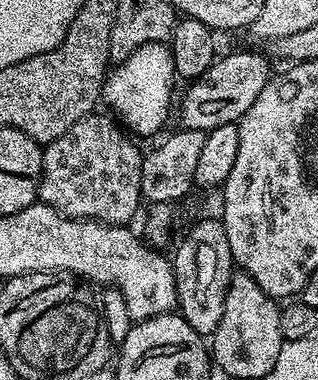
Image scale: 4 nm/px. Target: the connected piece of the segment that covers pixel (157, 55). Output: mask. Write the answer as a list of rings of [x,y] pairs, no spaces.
[[[164,42],[143,44],[124,61],[118,62],[103,81],[101,94],[106,103],[119,115],[120,124],[132,134],[153,135],[169,115],[175,68],[170,48]]]

